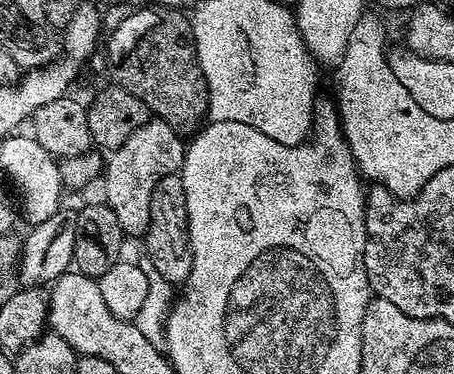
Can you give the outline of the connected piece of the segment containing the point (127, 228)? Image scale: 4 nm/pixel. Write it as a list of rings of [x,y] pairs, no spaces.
[[[151,117],[149,122],[136,128],[136,132],[132,132],[132,136],[128,136],[120,148],[109,151],[100,183],[106,193],[104,201],[112,208],[112,212],[116,212],[116,220],[120,220],[123,235],[145,235],[152,216],[152,192],[156,192],[156,184],[160,184],[164,176],[181,171],[186,148],[183,135],[177,134],[162,119]]]

